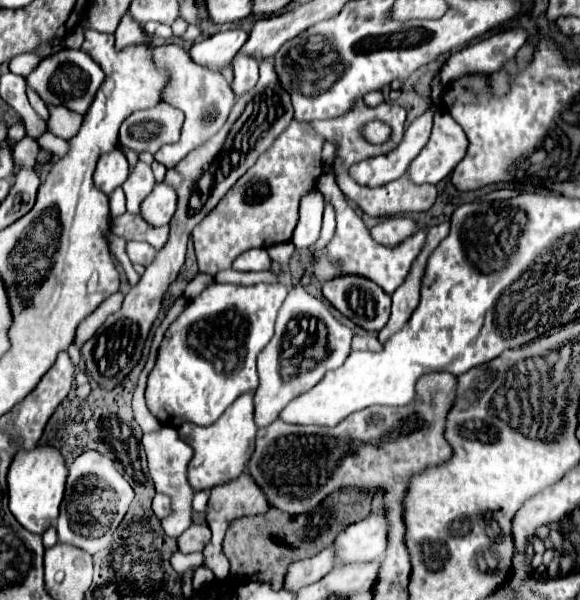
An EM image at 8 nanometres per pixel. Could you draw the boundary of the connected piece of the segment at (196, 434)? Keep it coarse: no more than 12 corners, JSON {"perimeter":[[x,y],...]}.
{"perimeter":[[252,395],[178,435],[194,451],[188,483],[206,491],[244,471],[256,437]]}

